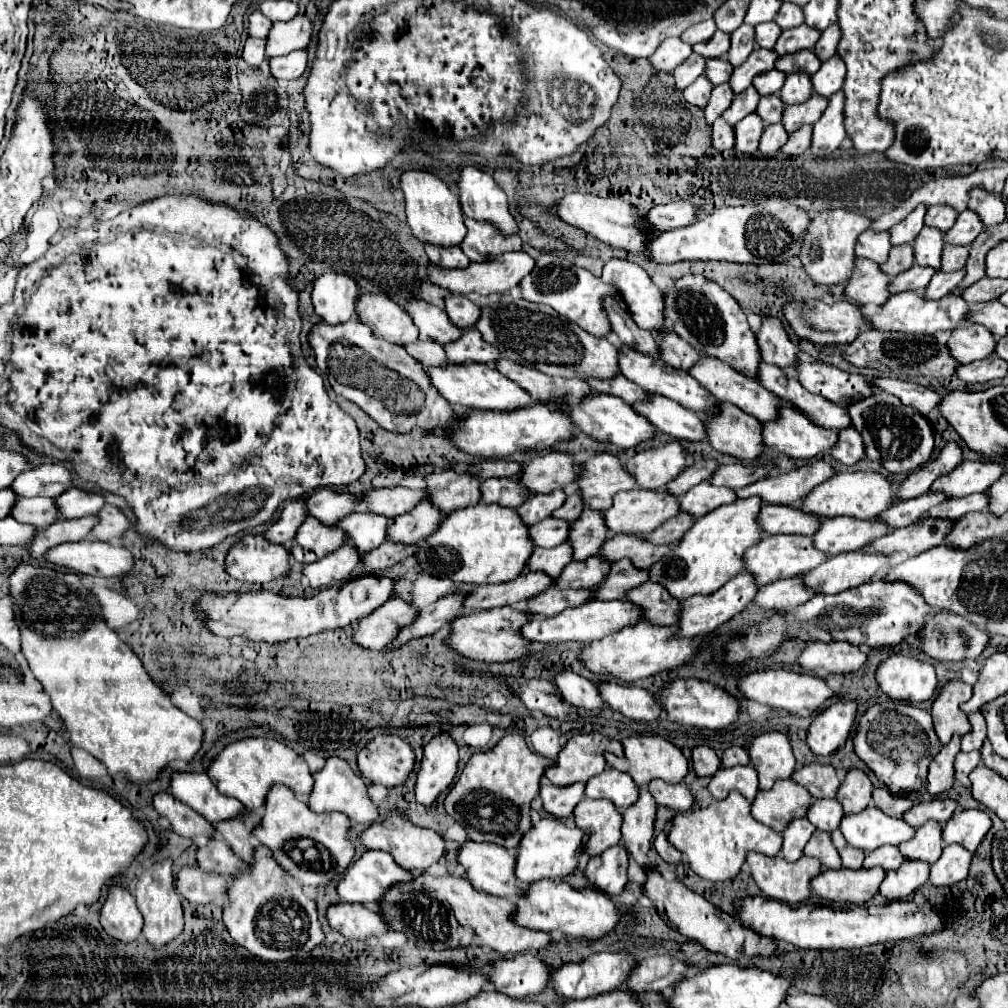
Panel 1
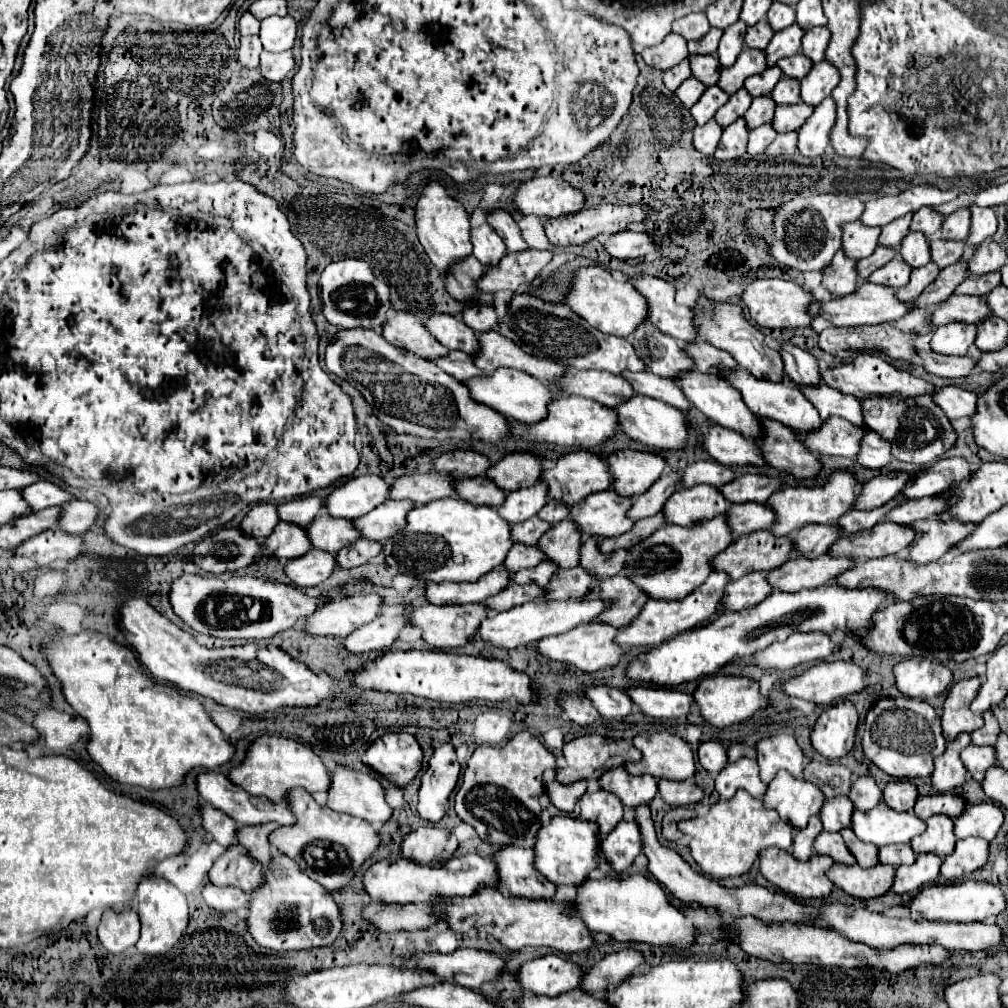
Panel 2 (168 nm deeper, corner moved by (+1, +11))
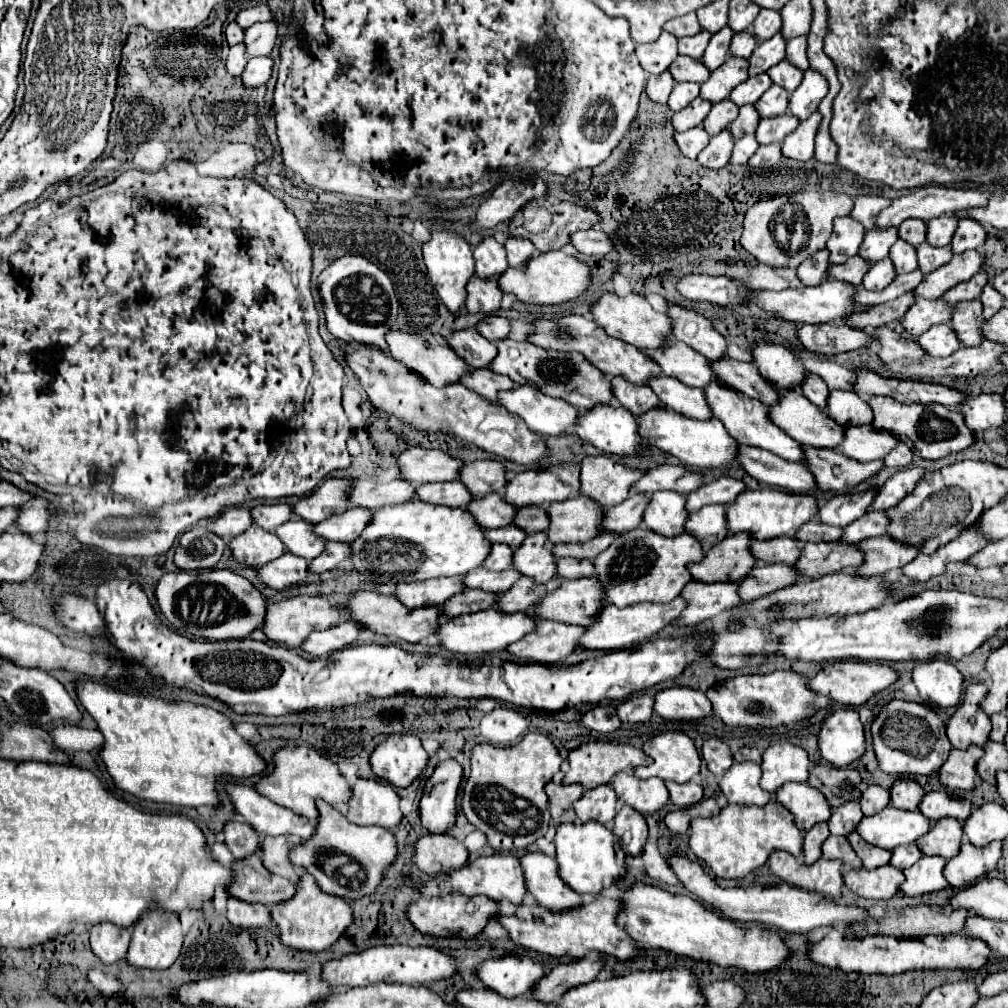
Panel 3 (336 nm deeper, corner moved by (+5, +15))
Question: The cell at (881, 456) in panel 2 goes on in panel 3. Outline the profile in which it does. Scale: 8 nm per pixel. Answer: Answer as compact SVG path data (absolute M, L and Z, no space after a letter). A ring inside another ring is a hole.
M898 444L884 456L884 466L908 466L912 464L912 450L906 444Z

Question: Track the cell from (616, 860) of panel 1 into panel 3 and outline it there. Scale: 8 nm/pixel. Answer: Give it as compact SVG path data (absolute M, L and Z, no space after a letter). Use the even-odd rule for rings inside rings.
M622 806L622 810L616 814L616 824L612 832L618 836L622 848L628 848L632 844L632 856L638 856L644 848L644 842L648 838L646 822L640 812L636 812L630 806Z

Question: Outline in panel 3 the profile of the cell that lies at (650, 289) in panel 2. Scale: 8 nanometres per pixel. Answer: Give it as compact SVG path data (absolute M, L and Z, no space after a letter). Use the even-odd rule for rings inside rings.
M666 302L668 318L672 322L672 336L696 352L704 354L708 360L718 360L724 356L726 342L712 328L712 322L692 308L686 308L678 302Z

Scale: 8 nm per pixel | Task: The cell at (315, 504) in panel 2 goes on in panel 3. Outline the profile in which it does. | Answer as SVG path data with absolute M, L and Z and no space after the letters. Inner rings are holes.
M266 504L266 506L256 506L252 508L254 520L258 526L276 532L278 526L286 524L288 520L294 518L294 510L290 504Z

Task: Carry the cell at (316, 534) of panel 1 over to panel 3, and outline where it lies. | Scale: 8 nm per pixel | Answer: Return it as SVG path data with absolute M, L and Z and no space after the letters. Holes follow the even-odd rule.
M258 526L248 528L246 532L242 532L242 536L232 538L228 544L238 564L254 568L260 568L286 552L282 540L274 532L268 532Z

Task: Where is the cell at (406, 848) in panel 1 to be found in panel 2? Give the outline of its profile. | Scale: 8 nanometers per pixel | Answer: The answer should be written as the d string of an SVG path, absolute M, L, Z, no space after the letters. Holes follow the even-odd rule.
M424 826L410 832L402 842L402 854L414 862L446 862L458 848L456 836L446 828Z

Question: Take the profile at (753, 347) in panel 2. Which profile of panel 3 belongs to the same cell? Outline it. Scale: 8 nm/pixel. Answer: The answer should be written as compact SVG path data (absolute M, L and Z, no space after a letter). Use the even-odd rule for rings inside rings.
M756 342L752 344L750 352L760 376L768 380L772 386L794 388L802 382L804 366L784 346L770 342Z

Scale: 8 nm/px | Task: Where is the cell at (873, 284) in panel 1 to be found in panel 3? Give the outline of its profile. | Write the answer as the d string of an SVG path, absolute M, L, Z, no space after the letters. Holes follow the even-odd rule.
M824 248L798 266L798 276L804 286L818 286L824 280L828 280L828 270L830 270L830 252L826 252Z

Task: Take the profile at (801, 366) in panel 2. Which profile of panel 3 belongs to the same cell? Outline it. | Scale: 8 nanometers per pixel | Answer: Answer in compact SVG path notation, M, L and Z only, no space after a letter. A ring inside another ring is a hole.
M806 372L806 378L802 380L800 388L802 388L804 396L806 396L814 406L818 406L818 408L826 410L828 386L826 386L826 382L824 382L818 374L814 374L814 372Z

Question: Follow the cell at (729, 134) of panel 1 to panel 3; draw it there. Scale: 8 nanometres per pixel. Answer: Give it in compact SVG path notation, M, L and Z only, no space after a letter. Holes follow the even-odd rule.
M694 126L694 128L686 130L686 132L678 132L674 136L674 140L680 146L680 152L684 156L696 158L706 148L706 144L710 140L710 134L704 130L704 126Z

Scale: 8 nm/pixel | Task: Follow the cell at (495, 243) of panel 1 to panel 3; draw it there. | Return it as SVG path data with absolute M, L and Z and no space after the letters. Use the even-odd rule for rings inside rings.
M484 236L474 250L476 274L482 278L500 276L508 268L504 246L494 236Z

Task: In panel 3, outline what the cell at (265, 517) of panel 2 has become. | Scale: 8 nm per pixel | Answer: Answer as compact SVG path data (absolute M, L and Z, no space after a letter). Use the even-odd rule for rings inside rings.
M228 508L226 512L222 512L216 518L212 532L222 536L224 540L230 540L230 538L246 532L252 524L254 524L254 518L248 508Z

